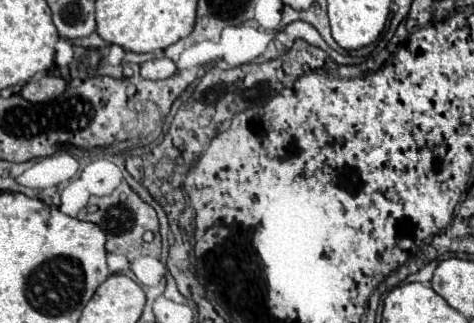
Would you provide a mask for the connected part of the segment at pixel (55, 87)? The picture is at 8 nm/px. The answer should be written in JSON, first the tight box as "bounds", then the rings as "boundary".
{"bounds":[21,75,67,103],"boundary":[[[41,75],[37,79],[31,79],[23,89],[21,95],[31,103],[43,103],[49,99],[55,99],[65,91],[67,83],[61,77],[55,75]]]}

